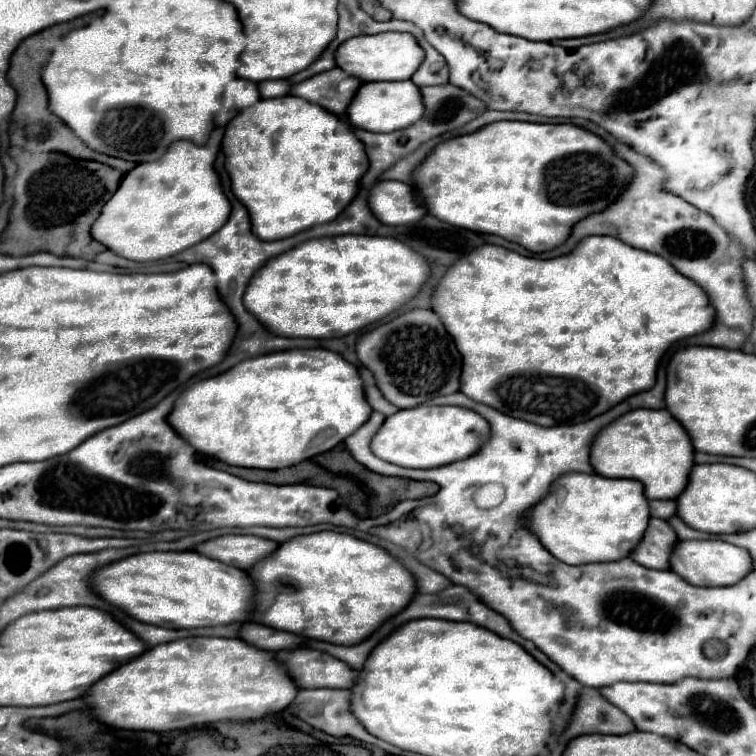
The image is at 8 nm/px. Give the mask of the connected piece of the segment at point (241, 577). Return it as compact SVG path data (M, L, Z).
M150 551L150 553L128 555L126 559L118 559L96 569L88 577L88 583L98 597L122 609L132 619L168 629L196 629L196 627L216 627L228 623L246 623L250 621L248 615L254 597L254 587L244 571L214 561L210 557L204 557L196 551Z

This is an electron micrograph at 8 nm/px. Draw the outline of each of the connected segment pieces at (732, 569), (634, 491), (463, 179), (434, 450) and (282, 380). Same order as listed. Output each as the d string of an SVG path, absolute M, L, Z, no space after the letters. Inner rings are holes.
M720 539L678 541L670 555L670 571L680 575L690 585L700 585L700 587L732 585L740 581L746 573L750 573L750 569L752 569L752 559L748 557L748 551L736 545L730 545L726 541L720 541Z
M566 473L556 479L556 485L548 491L548 495L528 509L524 515L524 523L532 535L562 563L566 565L584 565L598 561L618 561L628 557L628 553L636 547L648 527L648 499L644 497L642 485L632 479L606 479L596 473Z
M496 121L496 123L484 125L482 129L478 129L474 133L446 139L446 141L438 143L412 173L414 189L418 193L424 193L424 203L428 205L428 213L434 215L436 219L440 219L444 223L450 223L454 227L462 227L462 229L470 229L470 231L478 231L478 233L498 235L502 239L514 241L514 243L534 251L534 253L544 253L544 251L550 251L550 249L562 245L568 239L568 235L570 235L572 227L576 225L576 221L584 219L586 215L598 213L598 211L606 209L610 203L614 203L618 199L620 191L626 189L630 179L632 179L632 167L626 161L622 161L620 157L616 157L614 151L604 141L600 141L600 137L596 137L594 133L584 131L584 129L576 127L576 125L540 125L540 123L522 123L522 121Z
M420 405L416 409L402 409L392 417L386 417L372 439L372 453L400 467L432 469L474 455L486 443L488 435L488 421L470 409Z
M288 349L250 357L228 371L192 383L174 403L168 423L184 441L228 465L256 469L284 469L304 459L326 453L362 427L372 409L364 401L358 369L342 355L328 349Z

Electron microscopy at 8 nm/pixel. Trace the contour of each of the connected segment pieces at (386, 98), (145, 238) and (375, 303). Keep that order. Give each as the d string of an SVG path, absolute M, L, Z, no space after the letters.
M380 81L380 83L364 83L364 89L356 93L356 101L352 101L352 109L348 109L348 121L358 129L368 129L374 133L390 133L396 129L404 129L416 123L424 113L422 97L418 87L408 81Z
M214 133L204 145L194 145L190 141L176 141L176 145L168 147L168 153L164 153L164 157L152 163L136 165L132 171L124 175L118 191L102 207L100 217L92 225L92 237L124 259L158 261L172 257L200 243L204 237L216 233L216 229L220 229L220 225L228 221L228 213L230 213L230 203L222 193L220 179L212 165L218 155L218 149L220 149L220 141L216 139Z
M336 235L308 239L272 257L252 277L244 307L280 337L332 339L360 331L410 301L428 279L426 259L392 237Z

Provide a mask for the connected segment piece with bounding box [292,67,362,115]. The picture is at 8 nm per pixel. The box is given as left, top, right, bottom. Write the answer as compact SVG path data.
M334 67L330 71L318 73L302 83L292 85L292 95L322 105L334 115L342 115L346 113L346 107L350 105L360 85L362 83L358 79L346 75L340 67Z

